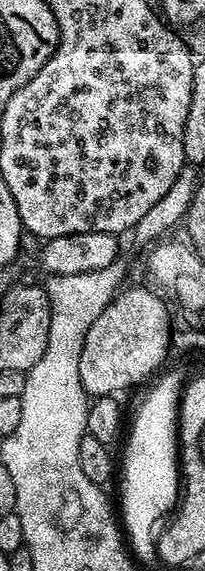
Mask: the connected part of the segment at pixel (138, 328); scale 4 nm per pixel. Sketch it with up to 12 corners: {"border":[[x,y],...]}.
{"border":[[145,286],[99,312],[79,356],[93,398],[162,369],[169,306]]}

